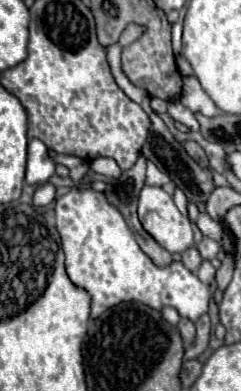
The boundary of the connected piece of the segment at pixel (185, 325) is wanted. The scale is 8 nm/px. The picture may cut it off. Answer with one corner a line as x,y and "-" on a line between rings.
180,319
180,323
178,323
178,329
180,329
180,335
182,335
182,341
184,341
184,345
188,347
188,345
194,341
194,333
196,333
196,329
194,329
194,323
192,323
192,321
188,321
188,319

